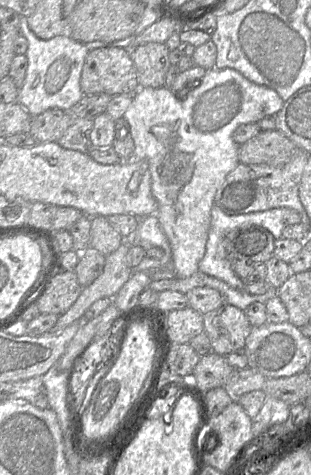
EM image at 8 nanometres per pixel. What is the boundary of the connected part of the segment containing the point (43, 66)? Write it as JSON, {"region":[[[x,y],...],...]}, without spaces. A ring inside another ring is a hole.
{"region":[[[20,16],[19,31],[28,42],[26,58],[28,67],[25,81],[19,89],[18,100],[31,116],[51,108],[70,110],[84,96],[81,89],[81,72],[89,54],[85,44],[68,35],[58,35],[48,40],[38,38],[30,29],[26,17]]]}

